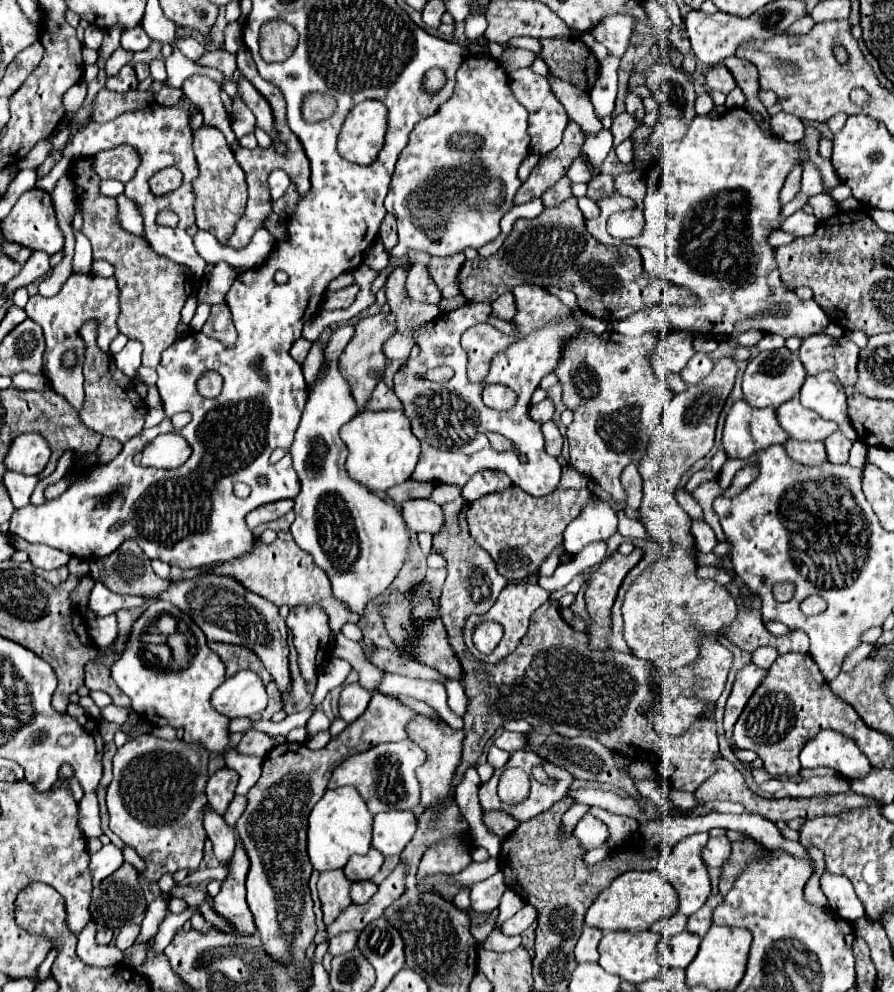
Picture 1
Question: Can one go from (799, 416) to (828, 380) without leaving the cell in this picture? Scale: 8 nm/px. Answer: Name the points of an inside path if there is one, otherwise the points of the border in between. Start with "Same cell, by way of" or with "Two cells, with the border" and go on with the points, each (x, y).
Two cells, with the border (799, 396), (802, 406), (805, 406), (810, 410), (814, 410), (814, 412), (817, 412), (822, 418), (829, 420), (831, 423), (836, 423), (839, 429)

